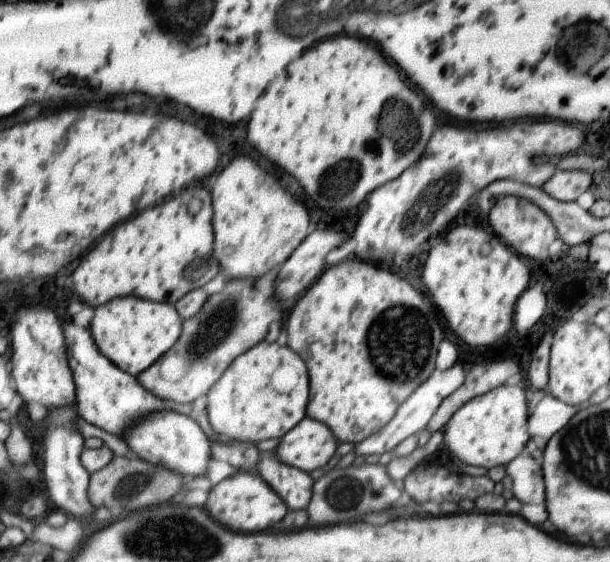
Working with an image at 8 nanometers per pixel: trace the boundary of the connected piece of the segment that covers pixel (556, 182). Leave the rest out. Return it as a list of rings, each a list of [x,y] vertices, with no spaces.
[[[559,170],[551,174],[551,178],[541,185],[543,192],[558,201],[575,201],[589,187],[589,174],[583,170]]]

